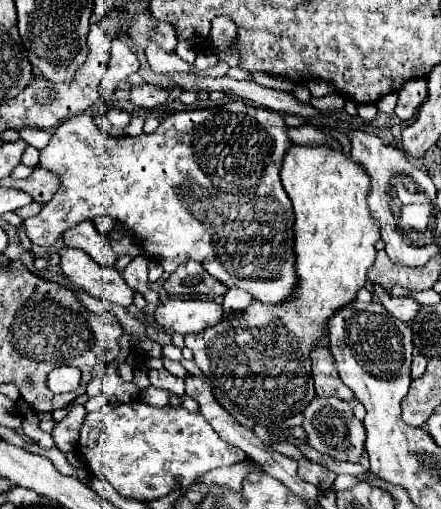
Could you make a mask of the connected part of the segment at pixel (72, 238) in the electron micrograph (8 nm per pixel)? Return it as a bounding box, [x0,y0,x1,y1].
[64,220,116,268]

